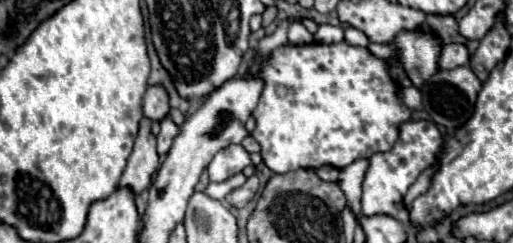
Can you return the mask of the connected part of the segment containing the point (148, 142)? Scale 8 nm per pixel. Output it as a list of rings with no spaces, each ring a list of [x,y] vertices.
[[[142,118],[132,156],[128,158],[128,164],[120,178],[118,188],[130,188],[138,196],[146,188],[150,188],[152,176],[156,174],[158,166],[160,166],[160,160],[156,152],[156,138],[150,134],[150,120]]]

